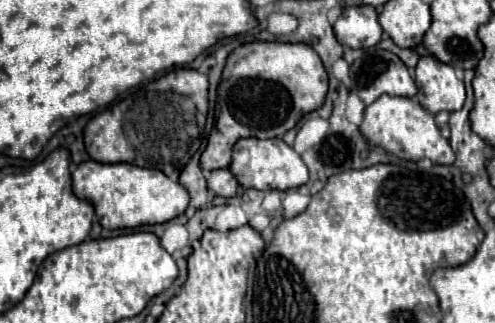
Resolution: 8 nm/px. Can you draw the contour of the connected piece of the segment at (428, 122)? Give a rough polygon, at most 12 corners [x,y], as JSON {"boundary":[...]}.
{"boundary":[[382,95],[360,133],[406,161],[452,165],[454,151],[416,99]]}

